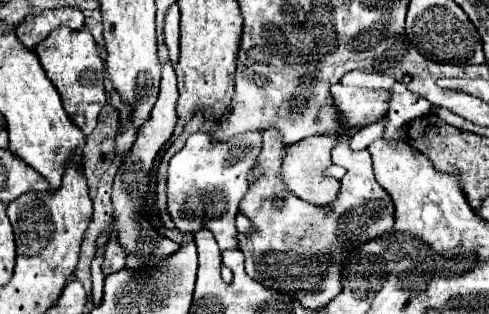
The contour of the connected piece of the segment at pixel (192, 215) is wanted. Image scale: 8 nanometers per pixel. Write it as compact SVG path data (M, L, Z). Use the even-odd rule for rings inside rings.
M204 132L190 136L184 148L172 156L168 166L168 212L174 218L176 228L186 234L208 228L214 234L220 250L228 250L230 246L238 248L238 202L248 190L246 176L254 166L260 148L260 132L248 132L232 138L230 142L212 142Z

